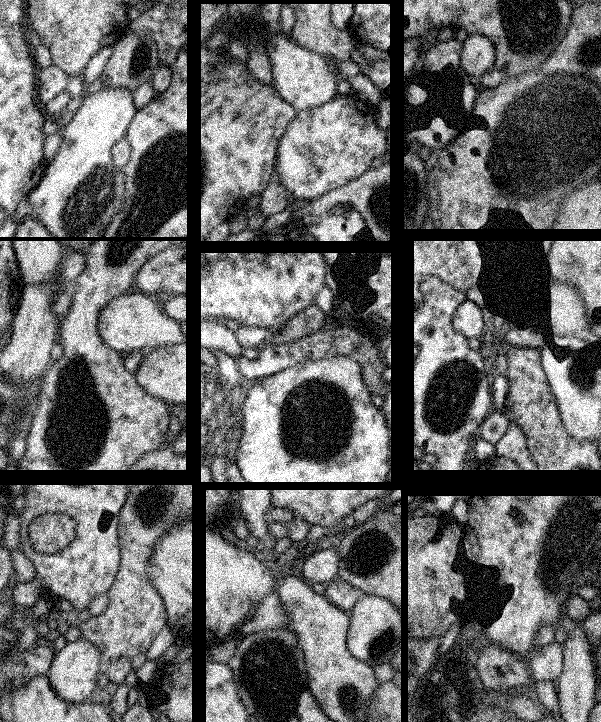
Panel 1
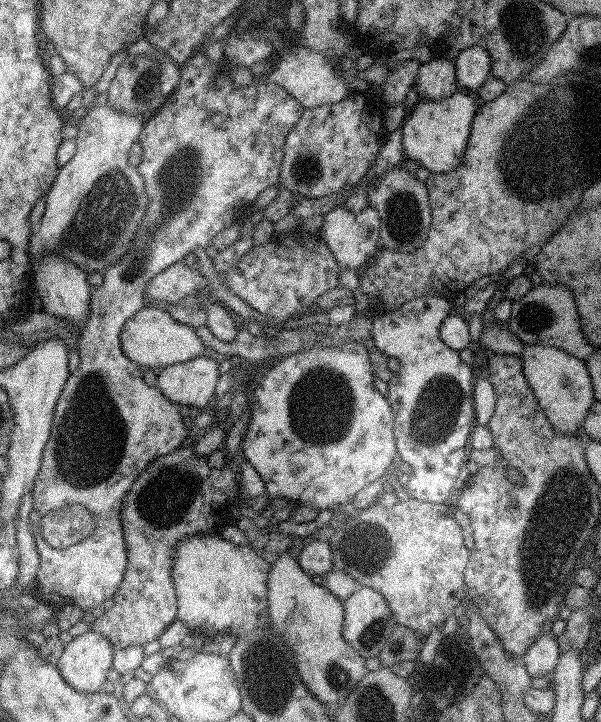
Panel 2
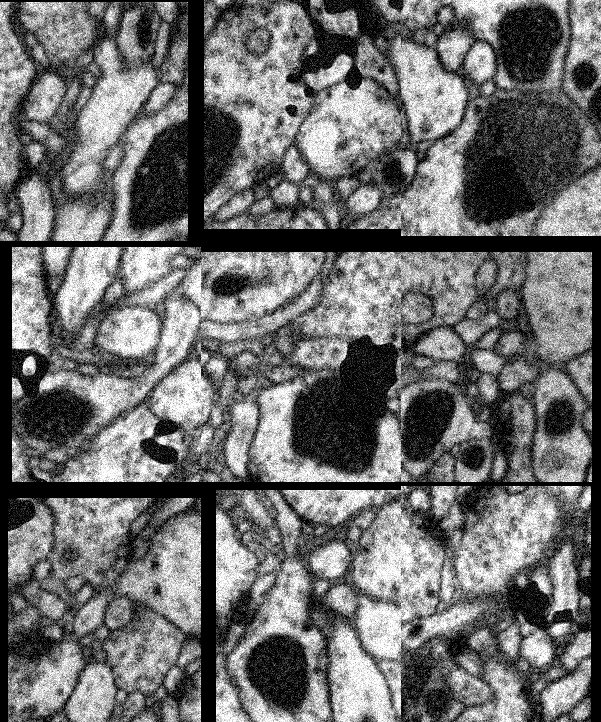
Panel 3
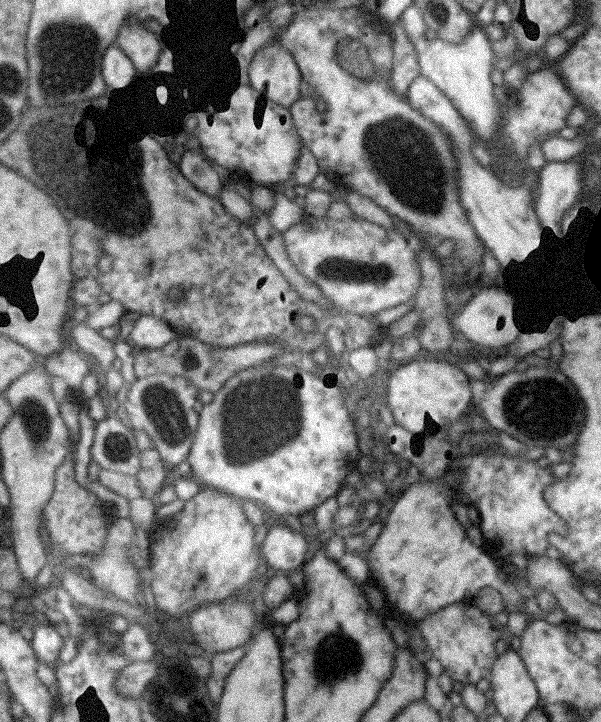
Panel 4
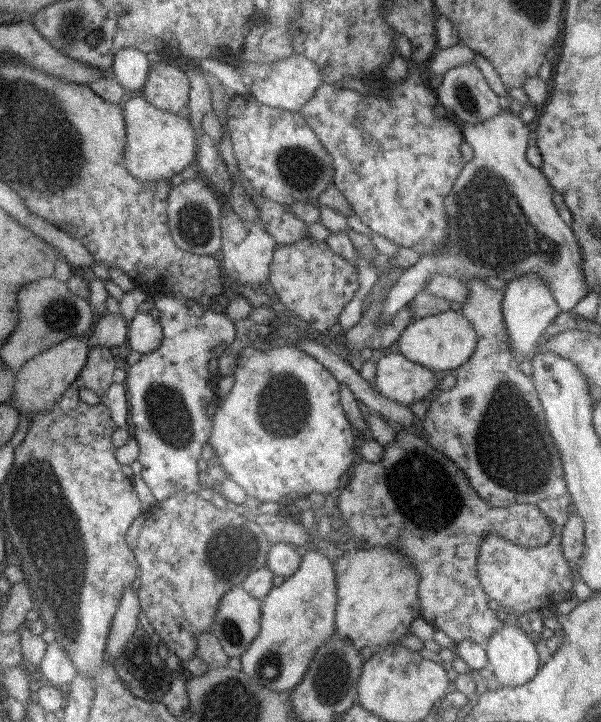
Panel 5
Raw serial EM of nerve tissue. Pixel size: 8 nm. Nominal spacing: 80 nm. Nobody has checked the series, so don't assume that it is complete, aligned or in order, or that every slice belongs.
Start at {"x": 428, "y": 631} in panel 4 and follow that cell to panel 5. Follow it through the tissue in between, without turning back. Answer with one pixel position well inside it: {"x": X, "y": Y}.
{"x": 416, "y": 500}

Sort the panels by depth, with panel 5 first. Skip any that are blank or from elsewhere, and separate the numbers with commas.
5, 2, 1, 3, 4

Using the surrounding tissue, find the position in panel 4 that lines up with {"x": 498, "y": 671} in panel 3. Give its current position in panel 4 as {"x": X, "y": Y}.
{"x": 91, "y": 667}

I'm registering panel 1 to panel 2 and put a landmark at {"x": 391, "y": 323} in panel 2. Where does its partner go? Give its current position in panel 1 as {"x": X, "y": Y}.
{"x": 381, "y": 335}

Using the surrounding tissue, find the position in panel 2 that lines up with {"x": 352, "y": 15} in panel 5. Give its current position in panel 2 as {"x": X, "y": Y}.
{"x": 248, "y": 15}

